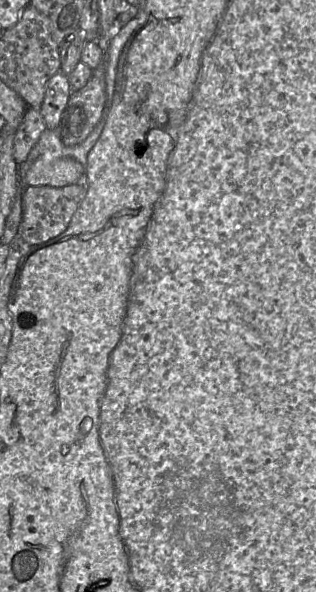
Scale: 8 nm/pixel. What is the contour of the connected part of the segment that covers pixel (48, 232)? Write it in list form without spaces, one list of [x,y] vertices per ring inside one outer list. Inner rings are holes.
[[[83,174],[76,183],[64,187],[26,186],[22,190],[22,221],[18,234],[25,246],[45,243],[68,227],[88,191],[88,178]]]

